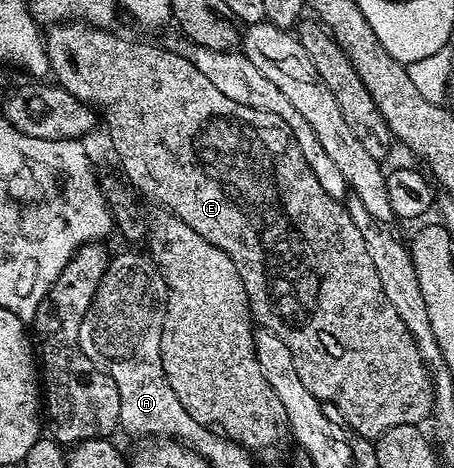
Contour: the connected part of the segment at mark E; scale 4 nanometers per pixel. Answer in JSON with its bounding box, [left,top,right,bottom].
[44,22,433,440]

